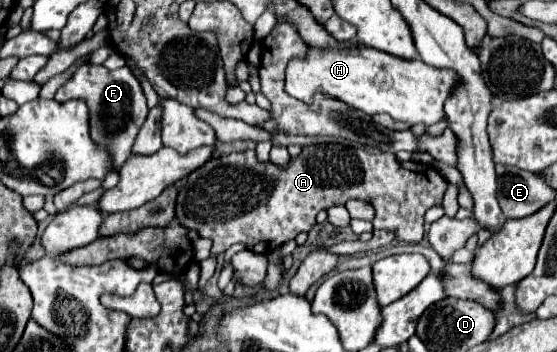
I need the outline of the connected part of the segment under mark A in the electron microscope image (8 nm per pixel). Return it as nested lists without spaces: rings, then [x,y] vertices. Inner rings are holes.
[[[317,144],[303,148],[299,158],[291,158],[287,168],[279,168],[271,162],[261,164],[255,152],[233,152],[229,156],[215,158],[205,166],[197,168],[189,174],[187,184],[181,188],[177,198],[177,218],[189,230],[199,230],[201,238],[211,238],[211,252],[217,256],[225,252],[231,244],[243,242],[247,250],[257,254],[269,254],[279,248],[287,240],[295,238],[299,232],[309,232],[315,224],[315,218],[321,208],[345,204],[347,200],[367,200],[375,208],[375,228],[391,230],[403,242],[421,242],[423,230],[423,214],[431,206],[443,204],[443,196],[447,190],[445,178],[435,166],[427,166],[421,162],[399,162],[393,154],[369,154],[365,150],[355,150],[341,144]]]

